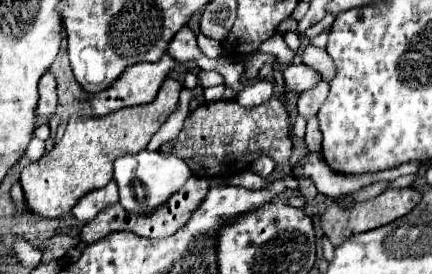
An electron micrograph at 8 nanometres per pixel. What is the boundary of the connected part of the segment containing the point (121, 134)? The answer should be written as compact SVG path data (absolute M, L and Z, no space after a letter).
M167 79L161 85L157 99L147 105L119 109L105 117L69 117L63 139L49 151L49 155L43 155L21 171L19 183L23 187L27 209L41 219L57 219L69 213L83 195L107 185L113 179L113 161L119 155L129 155L147 147L153 133L175 111L181 89L183 85L179 81Z

